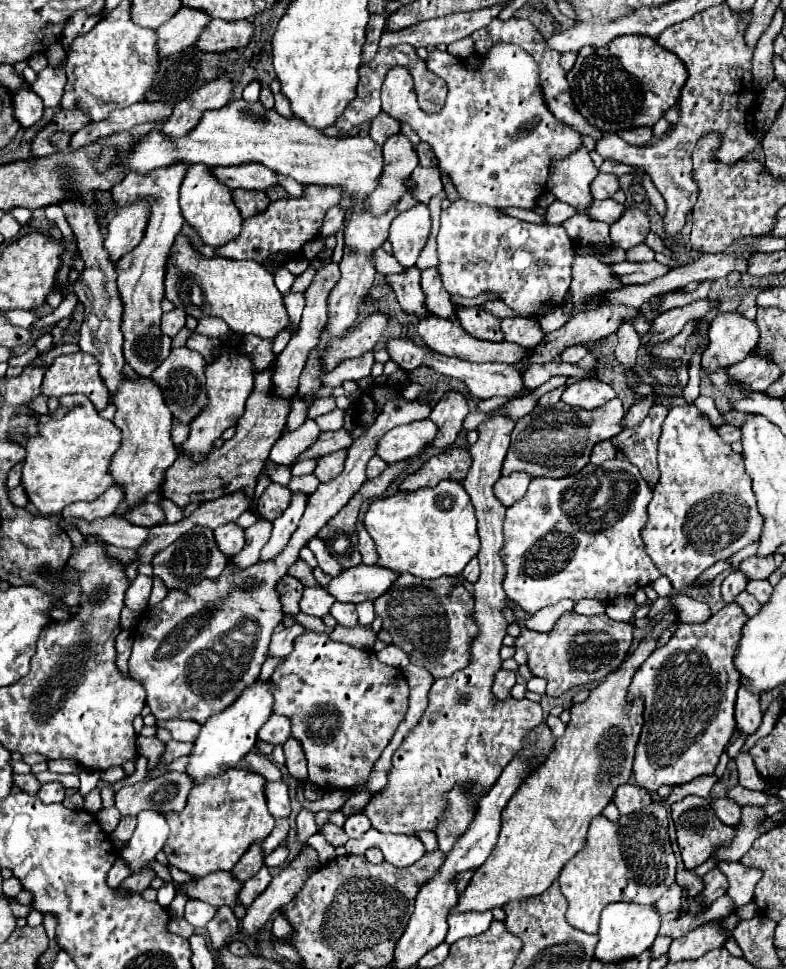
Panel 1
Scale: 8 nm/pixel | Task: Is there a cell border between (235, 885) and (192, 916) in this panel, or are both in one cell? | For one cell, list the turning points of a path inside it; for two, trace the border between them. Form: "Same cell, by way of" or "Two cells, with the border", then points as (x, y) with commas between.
Two cells, with the border (188, 899), (203, 900), (203, 902), (208, 902), (209, 904), (211, 904), (211, 906), (215, 906), (215, 908), (217, 909)

